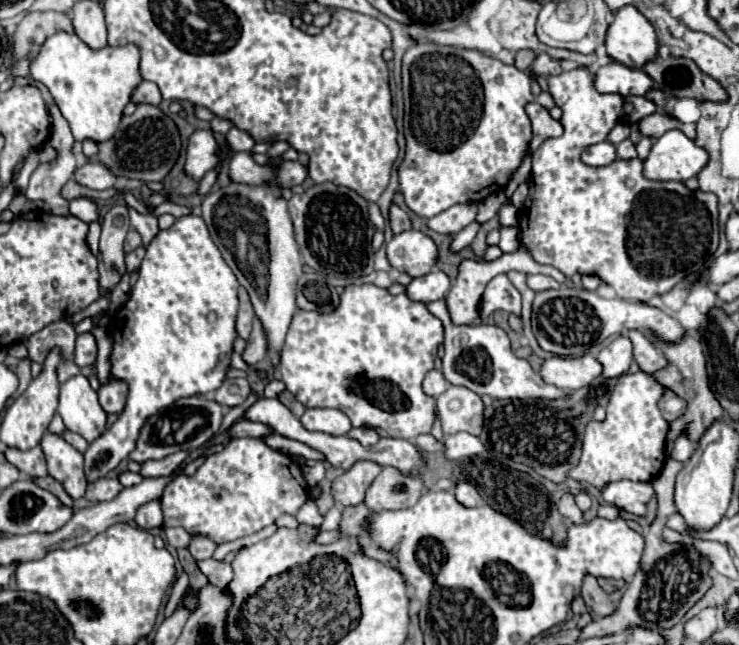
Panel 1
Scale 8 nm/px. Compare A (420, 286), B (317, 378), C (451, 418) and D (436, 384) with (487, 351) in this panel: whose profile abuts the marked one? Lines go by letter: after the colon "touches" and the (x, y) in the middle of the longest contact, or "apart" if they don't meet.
A: touches (434, 300)
B: touches (439, 320)
C: touches (469, 389)
D: touches (445, 377)

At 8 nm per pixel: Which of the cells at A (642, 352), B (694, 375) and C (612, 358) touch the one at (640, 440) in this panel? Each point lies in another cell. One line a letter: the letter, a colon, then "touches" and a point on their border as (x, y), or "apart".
A: touches (644, 371)
B: touches (667, 431)
C: touches (623, 374)

